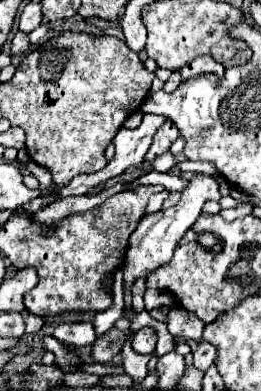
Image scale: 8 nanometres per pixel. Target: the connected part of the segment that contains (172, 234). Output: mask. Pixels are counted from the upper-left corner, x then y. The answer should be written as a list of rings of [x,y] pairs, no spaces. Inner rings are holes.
[[[195,175],[193,179],[189,179],[189,185],[181,191],[181,199],[175,207],[165,209],[165,211],[157,211],[153,215],[147,215],[141,219],[141,223],[137,225],[137,229],[133,231],[131,239],[129,239],[129,247],[127,247],[127,257],[125,257],[125,285],[131,289],[135,279],[141,275],[149,275],[149,271],[153,271],[153,267],[161,267],[161,263],[167,263],[173,257],[173,251],[179,243],[179,239],[185,235],[185,231],[197,221],[201,207],[205,201],[219,201],[221,193],[219,193],[219,185],[215,181],[215,177],[209,175]]]

